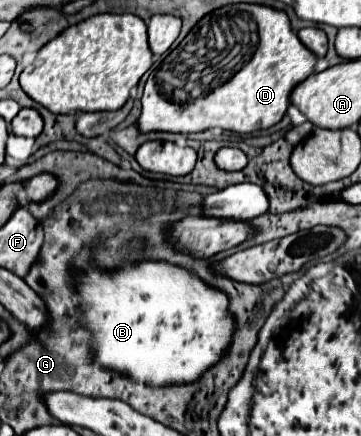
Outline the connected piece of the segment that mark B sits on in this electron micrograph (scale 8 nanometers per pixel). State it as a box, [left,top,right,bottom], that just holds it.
[79,261,233,385]

